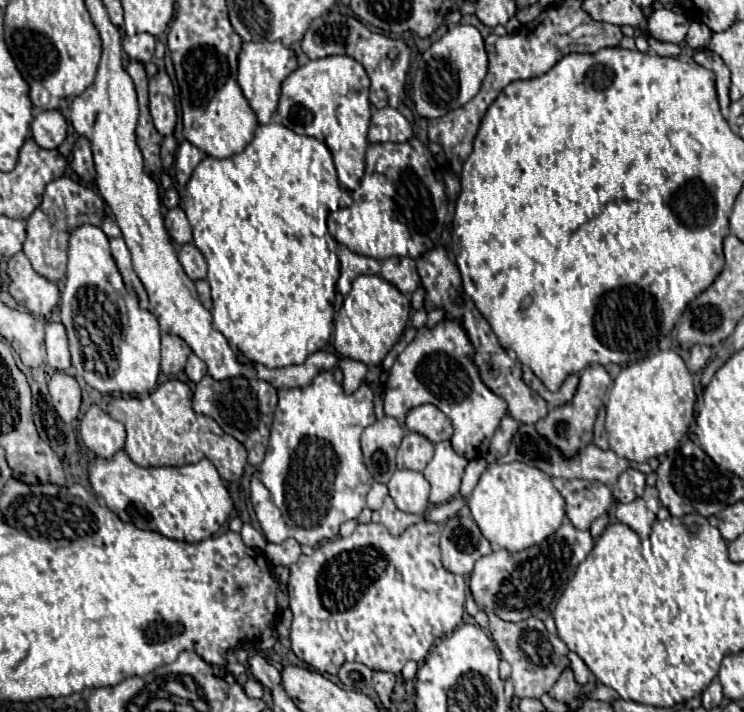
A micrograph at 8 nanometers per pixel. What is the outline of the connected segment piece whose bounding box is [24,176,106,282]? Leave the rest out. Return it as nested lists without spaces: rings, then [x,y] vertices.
[[[60,176],[46,186],[42,204],[34,210],[34,214],[26,220],[26,240],[24,254],[28,256],[32,268],[50,282],[60,282],[66,276],[66,254],[68,254],[68,238],[82,224],[100,226],[106,216],[106,204],[100,194],[92,188],[74,182],[68,176]]]

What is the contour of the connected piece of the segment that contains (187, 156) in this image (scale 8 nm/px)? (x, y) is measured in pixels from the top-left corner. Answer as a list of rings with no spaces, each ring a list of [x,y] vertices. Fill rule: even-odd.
[[[184,140],[176,154],[176,180],[180,186],[186,186],[188,178],[192,176],[192,170],[198,166],[198,162],[204,158],[204,152],[198,150],[194,144]]]

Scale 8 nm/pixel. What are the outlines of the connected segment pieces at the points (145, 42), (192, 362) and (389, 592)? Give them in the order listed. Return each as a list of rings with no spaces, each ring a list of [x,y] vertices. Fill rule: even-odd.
[[[136,34],[136,36],[124,36],[122,38],[122,48],[124,52],[138,62],[150,62],[154,58],[154,44],[156,38],[150,34]]]
[[[190,354],[190,356],[188,356],[188,364],[186,364],[186,376],[188,376],[192,382],[200,382],[204,374],[206,374],[206,364],[204,364],[198,356]]]
[[[430,520],[410,526],[402,536],[392,536],[382,524],[358,524],[352,536],[320,544],[312,556],[300,556],[288,566],[288,596],[294,614],[292,652],[318,672],[338,674],[344,662],[362,662],[372,670],[400,674],[408,660],[422,662],[432,644],[462,622],[466,582],[448,572],[440,560],[440,528]]]

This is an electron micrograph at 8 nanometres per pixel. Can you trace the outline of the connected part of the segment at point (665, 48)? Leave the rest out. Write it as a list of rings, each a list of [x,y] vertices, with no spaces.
[[[648,38],[650,50],[658,56],[680,56],[680,46],[668,44],[668,42],[656,42],[654,38]]]

